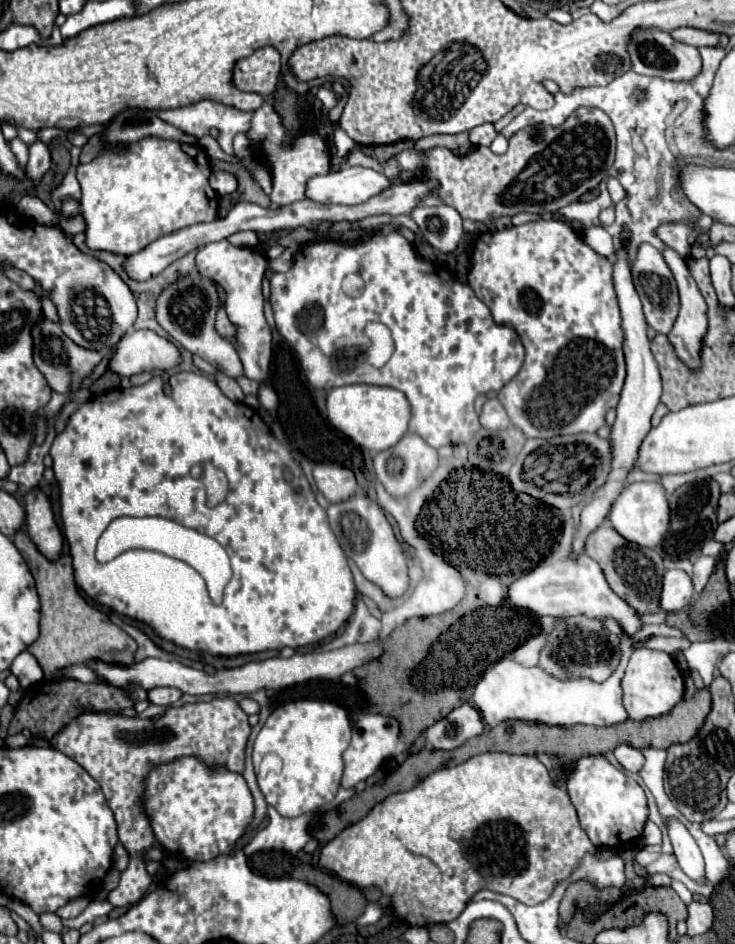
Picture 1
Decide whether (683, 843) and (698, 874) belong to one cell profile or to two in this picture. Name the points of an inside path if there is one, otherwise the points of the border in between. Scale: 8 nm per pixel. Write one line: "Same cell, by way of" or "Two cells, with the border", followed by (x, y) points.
Same cell, by way of (697, 872)

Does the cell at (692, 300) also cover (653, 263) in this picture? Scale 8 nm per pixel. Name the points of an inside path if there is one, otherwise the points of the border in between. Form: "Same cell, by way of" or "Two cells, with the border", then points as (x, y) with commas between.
Two cells, with the border (662, 252), (676, 280), (681, 303), (678, 318), (667, 335)

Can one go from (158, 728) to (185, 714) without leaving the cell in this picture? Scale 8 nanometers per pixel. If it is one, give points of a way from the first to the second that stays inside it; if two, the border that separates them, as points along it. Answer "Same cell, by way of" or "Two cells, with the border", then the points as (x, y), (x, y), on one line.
Same cell, by way of (170, 716)

